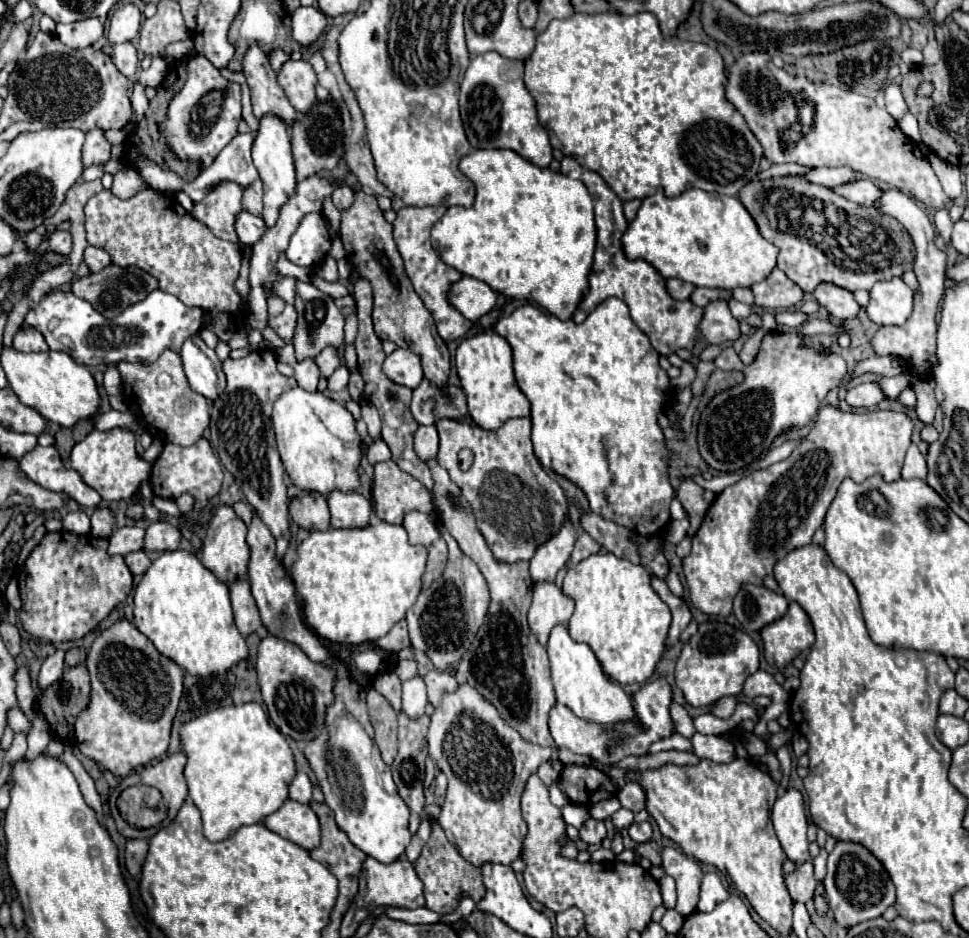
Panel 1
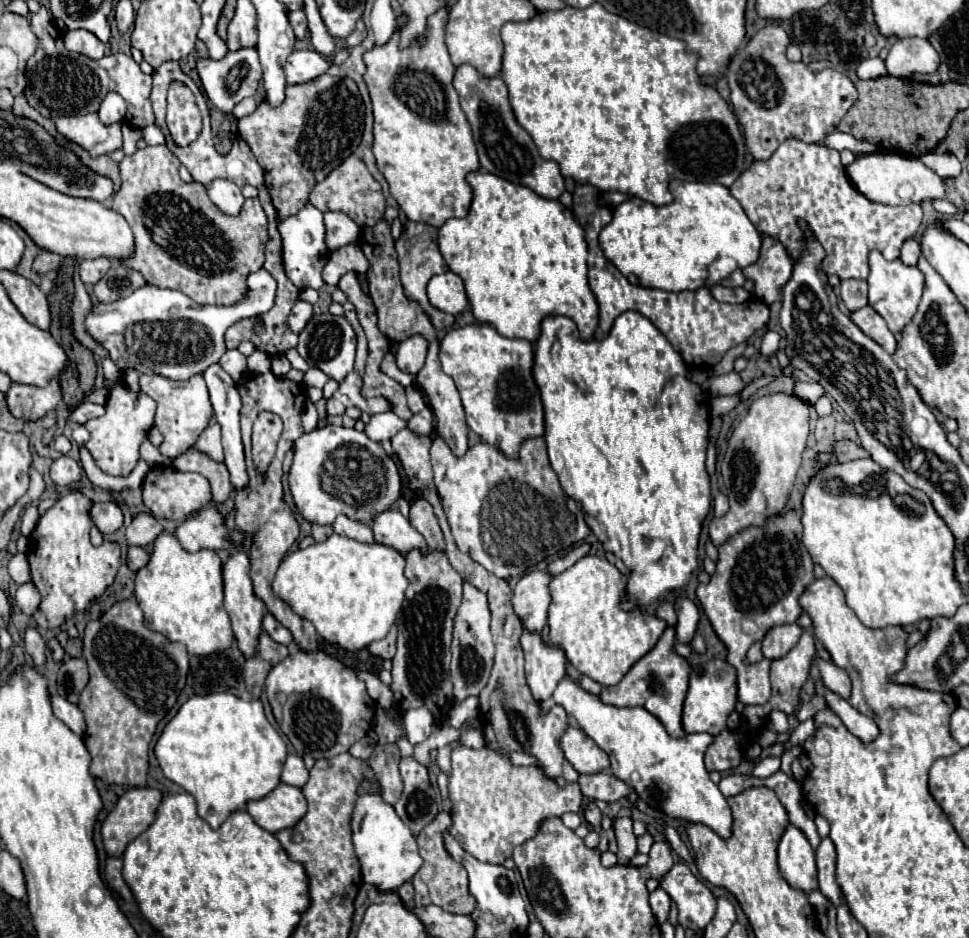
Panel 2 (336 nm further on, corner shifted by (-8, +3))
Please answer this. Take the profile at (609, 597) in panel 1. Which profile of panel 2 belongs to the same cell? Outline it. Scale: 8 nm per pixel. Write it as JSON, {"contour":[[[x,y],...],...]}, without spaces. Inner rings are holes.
{"contour":[[[583,556],[571,568],[551,578],[549,592],[553,598],[549,606],[549,644],[561,648],[573,668],[601,686],[621,682],[629,668],[657,644],[665,630],[665,622],[657,616],[641,608],[633,612],[621,608],[619,600],[625,594],[625,580],[605,558]]]}

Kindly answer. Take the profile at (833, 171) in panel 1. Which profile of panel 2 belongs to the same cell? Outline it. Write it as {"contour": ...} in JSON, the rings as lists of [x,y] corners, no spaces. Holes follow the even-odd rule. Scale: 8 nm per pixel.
{"contour":[[[869,154],[857,156],[857,160],[847,166],[847,174],[853,186],[873,202],[879,204],[911,204],[911,202],[933,202],[945,198],[945,182],[919,158],[903,158],[899,154]]]}

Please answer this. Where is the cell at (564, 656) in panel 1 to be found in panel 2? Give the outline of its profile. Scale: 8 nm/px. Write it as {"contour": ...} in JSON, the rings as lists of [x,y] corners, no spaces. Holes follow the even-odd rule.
{"contour":[[[563,678],[553,694],[553,702],[563,706],[565,712],[575,718],[581,730],[595,740],[595,744],[607,752],[611,760],[611,772],[629,784],[639,800],[653,810],[661,810],[673,820],[687,824],[703,824],[721,838],[731,836],[731,808],[717,784],[711,782],[703,764],[707,746],[713,742],[709,734],[687,734],[685,738],[671,738],[663,724],[645,708],[617,708],[599,702],[599,698],[579,686],[579,682]]]}

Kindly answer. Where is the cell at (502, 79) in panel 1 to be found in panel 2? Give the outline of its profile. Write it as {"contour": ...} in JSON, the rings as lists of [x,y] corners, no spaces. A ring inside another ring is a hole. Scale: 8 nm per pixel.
{"contour":[[[463,64],[455,70],[453,86],[461,98],[461,108],[467,114],[467,120],[473,128],[481,168],[513,184],[527,186],[543,198],[557,200],[565,190],[565,182],[559,172],[559,164],[551,160],[543,160],[531,136],[517,124],[509,98],[507,98],[505,82],[499,76],[483,78],[473,66]]]}

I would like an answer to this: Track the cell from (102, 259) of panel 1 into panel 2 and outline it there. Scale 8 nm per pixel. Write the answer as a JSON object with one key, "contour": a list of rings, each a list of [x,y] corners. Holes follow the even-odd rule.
{"contour":[[[107,258],[81,260],[81,264],[79,264],[81,280],[85,284],[97,284],[97,280],[101,280],[101,276],[105,276],[105,272],[109,270],[109,266],[111,266],[111,262]]]}

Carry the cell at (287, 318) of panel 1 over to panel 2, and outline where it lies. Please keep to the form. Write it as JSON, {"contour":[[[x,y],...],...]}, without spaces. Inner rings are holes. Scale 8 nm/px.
{"contour":[[[297,300],[297,304],[293,306],[291,310],[291,316],[289,316],[289,326],[293,332],[301,332],[305,328],[305,324],[309,322],[313,314],[313,306],[309,302],[303,302],[303,300]]]}

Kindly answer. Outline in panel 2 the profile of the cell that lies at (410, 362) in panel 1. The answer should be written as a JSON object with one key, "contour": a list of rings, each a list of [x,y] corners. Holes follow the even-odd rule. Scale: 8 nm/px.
{"contour":[[[409,336],[409,338],[405,338],[403,342],[399,342],[397,352],[395,352],[397,366],[403,372],[415,376],[421,370],[423,362],[425,362],[427,348],[429,348],[429,342],[423,336]]]}

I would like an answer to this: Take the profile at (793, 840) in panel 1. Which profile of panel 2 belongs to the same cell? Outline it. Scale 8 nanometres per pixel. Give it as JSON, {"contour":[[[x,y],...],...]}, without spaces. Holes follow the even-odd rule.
{"contour":[[[787,826],[779,842],[779,870],[793,888],[805,894],[817,890],[815,852],[805,834],[795,826]]]}

